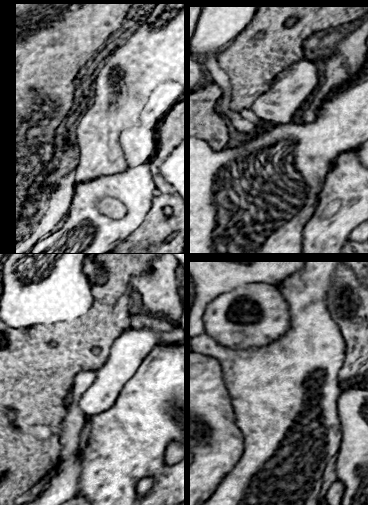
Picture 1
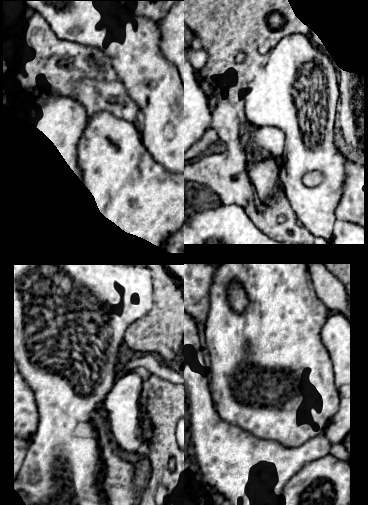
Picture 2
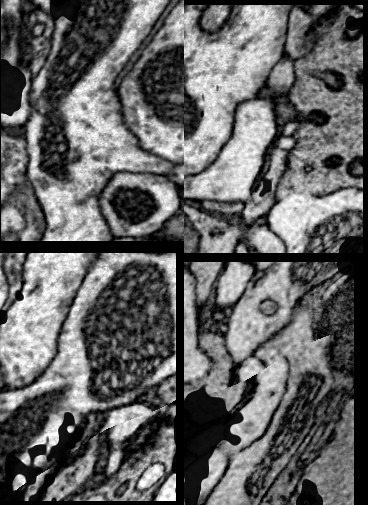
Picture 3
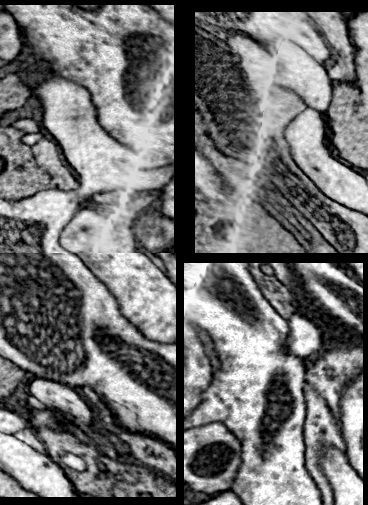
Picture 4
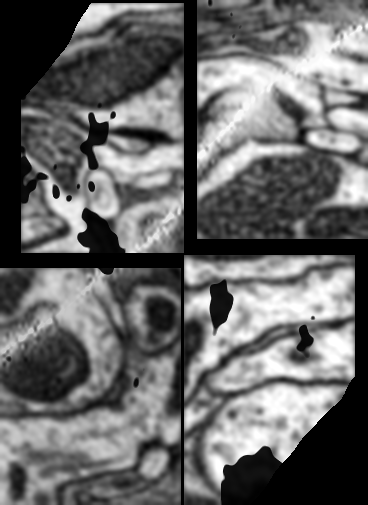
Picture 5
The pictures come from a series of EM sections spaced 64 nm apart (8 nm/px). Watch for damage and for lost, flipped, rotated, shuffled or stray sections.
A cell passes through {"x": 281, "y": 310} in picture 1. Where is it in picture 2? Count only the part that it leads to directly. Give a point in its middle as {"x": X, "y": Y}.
{"x": 316, "y": 495}

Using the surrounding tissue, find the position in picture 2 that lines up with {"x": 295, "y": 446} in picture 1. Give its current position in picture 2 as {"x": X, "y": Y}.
{"x": 184, "y": 448}

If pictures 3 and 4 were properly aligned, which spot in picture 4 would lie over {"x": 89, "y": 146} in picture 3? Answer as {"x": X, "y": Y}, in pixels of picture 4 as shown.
{"x": 243, "y": 394}

